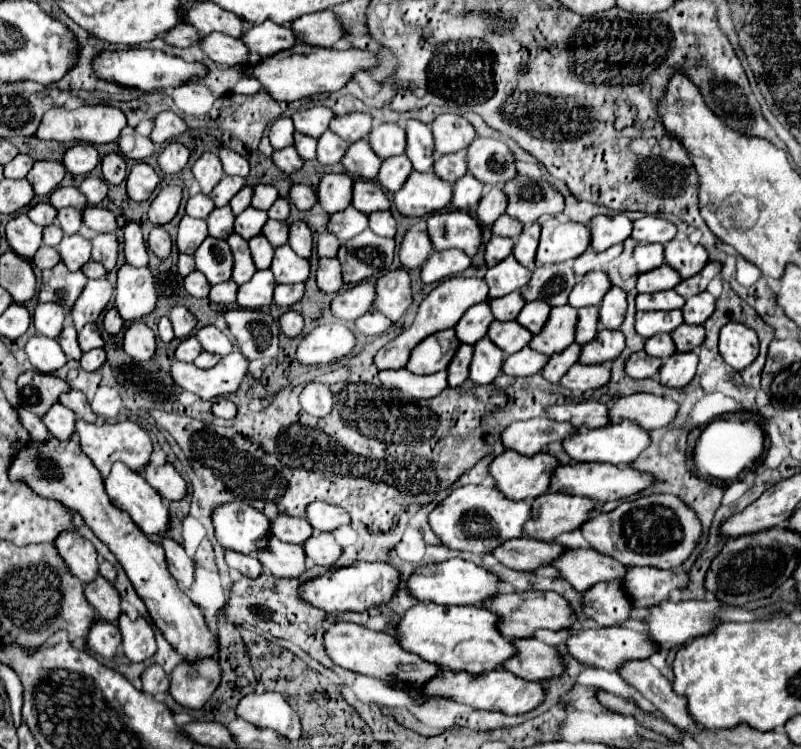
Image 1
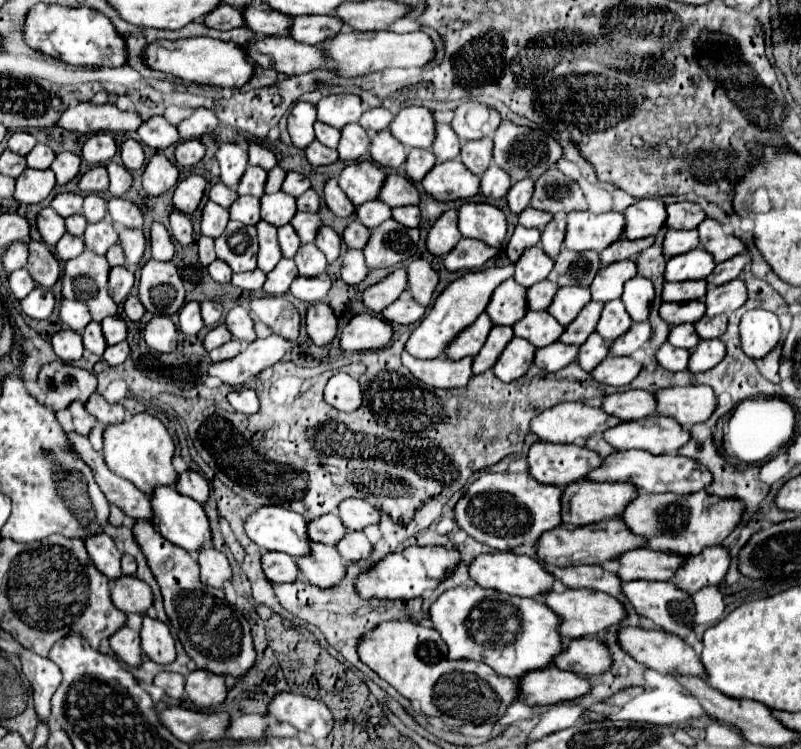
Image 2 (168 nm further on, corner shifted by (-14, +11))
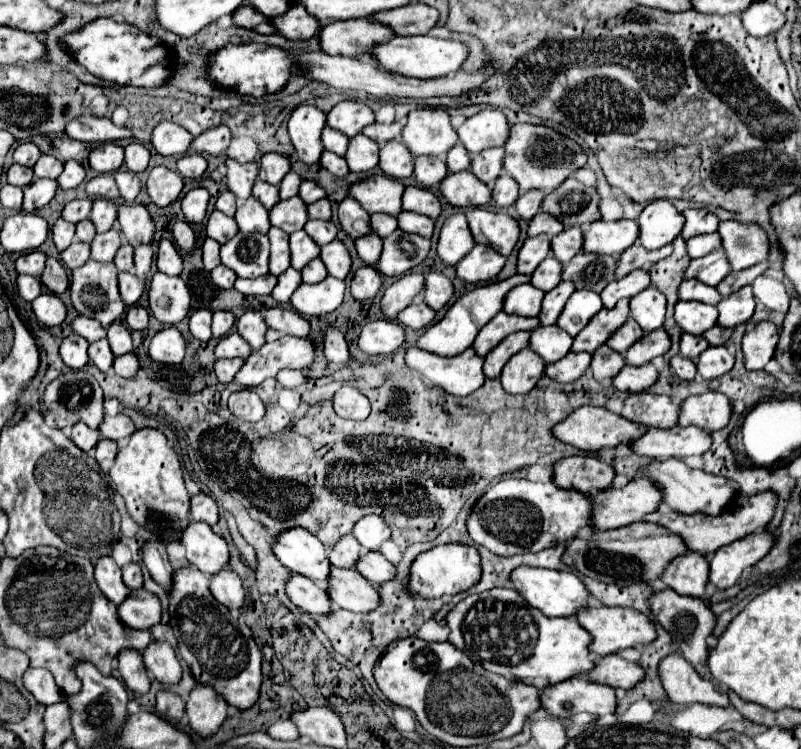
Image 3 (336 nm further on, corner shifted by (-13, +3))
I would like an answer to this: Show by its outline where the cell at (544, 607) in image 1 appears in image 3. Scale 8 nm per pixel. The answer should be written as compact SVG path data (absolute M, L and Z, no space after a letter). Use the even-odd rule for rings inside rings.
M607 606L587 608L587 610L581 610L577 614L577 620L593 636L591 654L595 658L609 656L609 654L615 654L615 652L625 650L625 648L647 646L647 644L651 644L657 638L655 624L645 614L641 614L637 610L631 610L631 608L607 608Z

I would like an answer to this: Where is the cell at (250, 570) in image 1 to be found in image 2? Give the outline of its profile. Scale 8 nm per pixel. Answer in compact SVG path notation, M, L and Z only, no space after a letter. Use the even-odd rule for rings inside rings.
M264 552L260 556L260 564L262 564L266 578L272 582L292 582L298 576L294 558L282 552Z

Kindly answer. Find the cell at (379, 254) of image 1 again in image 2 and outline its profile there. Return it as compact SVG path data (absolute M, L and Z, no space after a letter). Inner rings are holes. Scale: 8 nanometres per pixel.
M390 218L370 232L370 244L366 244L362 250L366 266L370 270L390 268L414 258L418 252L418 240L418 228L406 228Z

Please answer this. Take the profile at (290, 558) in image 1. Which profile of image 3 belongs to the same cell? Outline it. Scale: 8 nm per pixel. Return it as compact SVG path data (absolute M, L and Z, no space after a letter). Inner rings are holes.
M333 568L327 590L331 600L349 612L373 612L381 604L377 590L357 570Z

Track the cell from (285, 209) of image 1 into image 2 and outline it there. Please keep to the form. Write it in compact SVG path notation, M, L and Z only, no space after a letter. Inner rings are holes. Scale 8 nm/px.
M310 188L306 194L302 194L302 196L296 198L296 206L298 206L300 212L318 212L318 208L320 208L320 198L318 198L318 194Z

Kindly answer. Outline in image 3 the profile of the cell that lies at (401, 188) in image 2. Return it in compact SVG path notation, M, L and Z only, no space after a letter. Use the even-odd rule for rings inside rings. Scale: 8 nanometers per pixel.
M407 186L403 194L403 210L411 210L429 216L431 220L437 220L441 214L441 200L427 188Z

